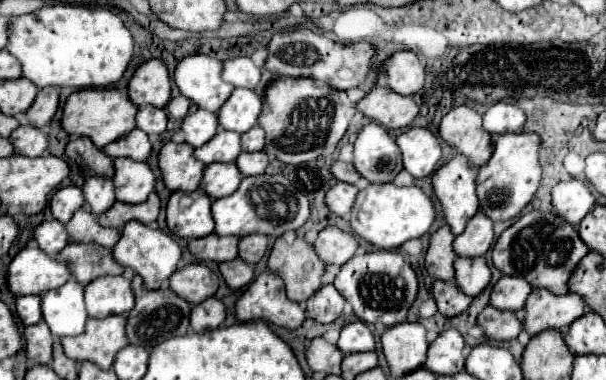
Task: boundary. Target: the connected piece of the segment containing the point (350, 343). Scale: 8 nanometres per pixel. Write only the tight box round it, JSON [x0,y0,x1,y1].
[337,321,375,355]

